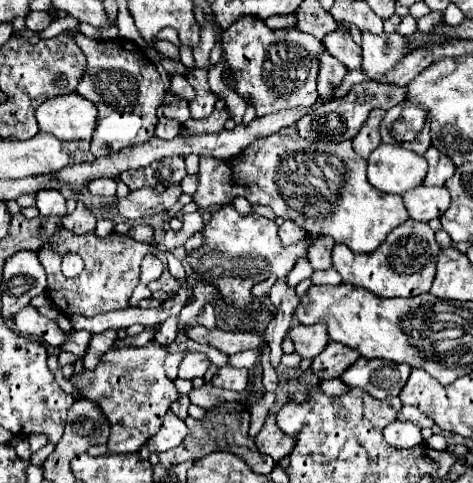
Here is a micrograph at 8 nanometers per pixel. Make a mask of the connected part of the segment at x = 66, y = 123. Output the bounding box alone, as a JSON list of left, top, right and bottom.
[36,94,96,140]

